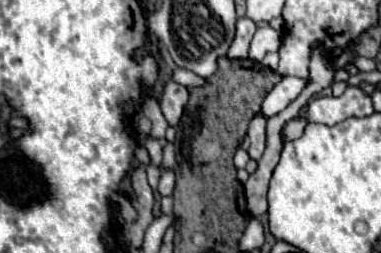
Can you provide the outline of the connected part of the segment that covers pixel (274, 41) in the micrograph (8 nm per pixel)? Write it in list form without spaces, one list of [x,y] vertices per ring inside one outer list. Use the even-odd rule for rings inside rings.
[[[270,25],[258,27],[256,33],[254,33],[254,39],[252,39],[248,57],[254,59],[254,61],[260,61],[268,51],[278,51],[280,43],[282,43],[280,31],[274,31]]]

